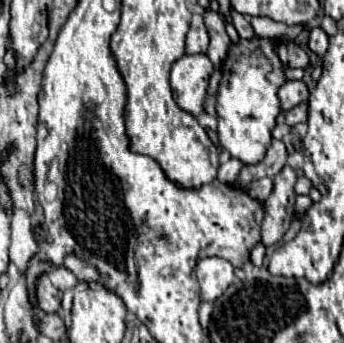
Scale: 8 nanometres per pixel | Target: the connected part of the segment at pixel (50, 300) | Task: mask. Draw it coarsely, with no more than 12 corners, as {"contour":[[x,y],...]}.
{"contour":[[38,279],[38,307],[44,313],[60,309],[60,293],[48,279]]}

